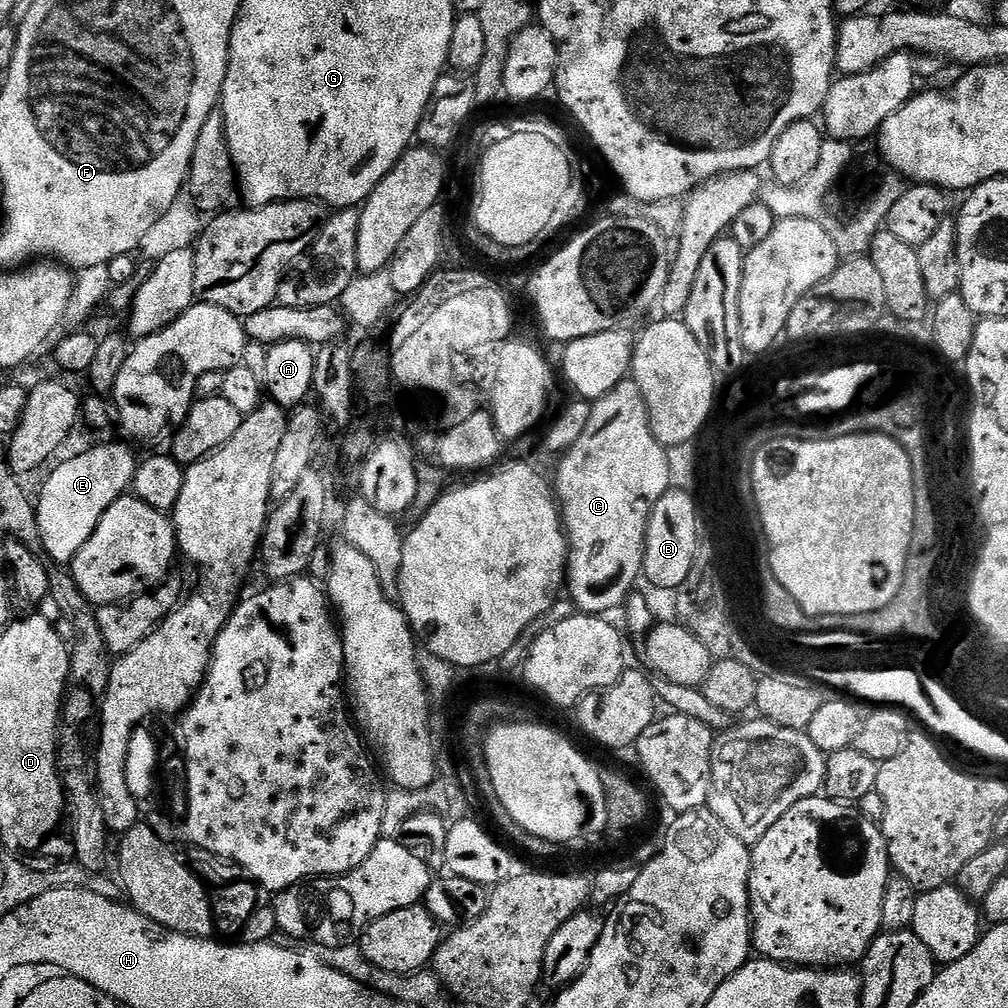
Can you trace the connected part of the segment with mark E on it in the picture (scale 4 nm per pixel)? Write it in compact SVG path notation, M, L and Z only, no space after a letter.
M127 443L124 444L100 444L97 448L88 448L62 461L49 474L35 506L43 555L56 563L53 565L71 565L78 550L90 542L90 534L94 534L102 514L131 489L138 456L127 448Z

